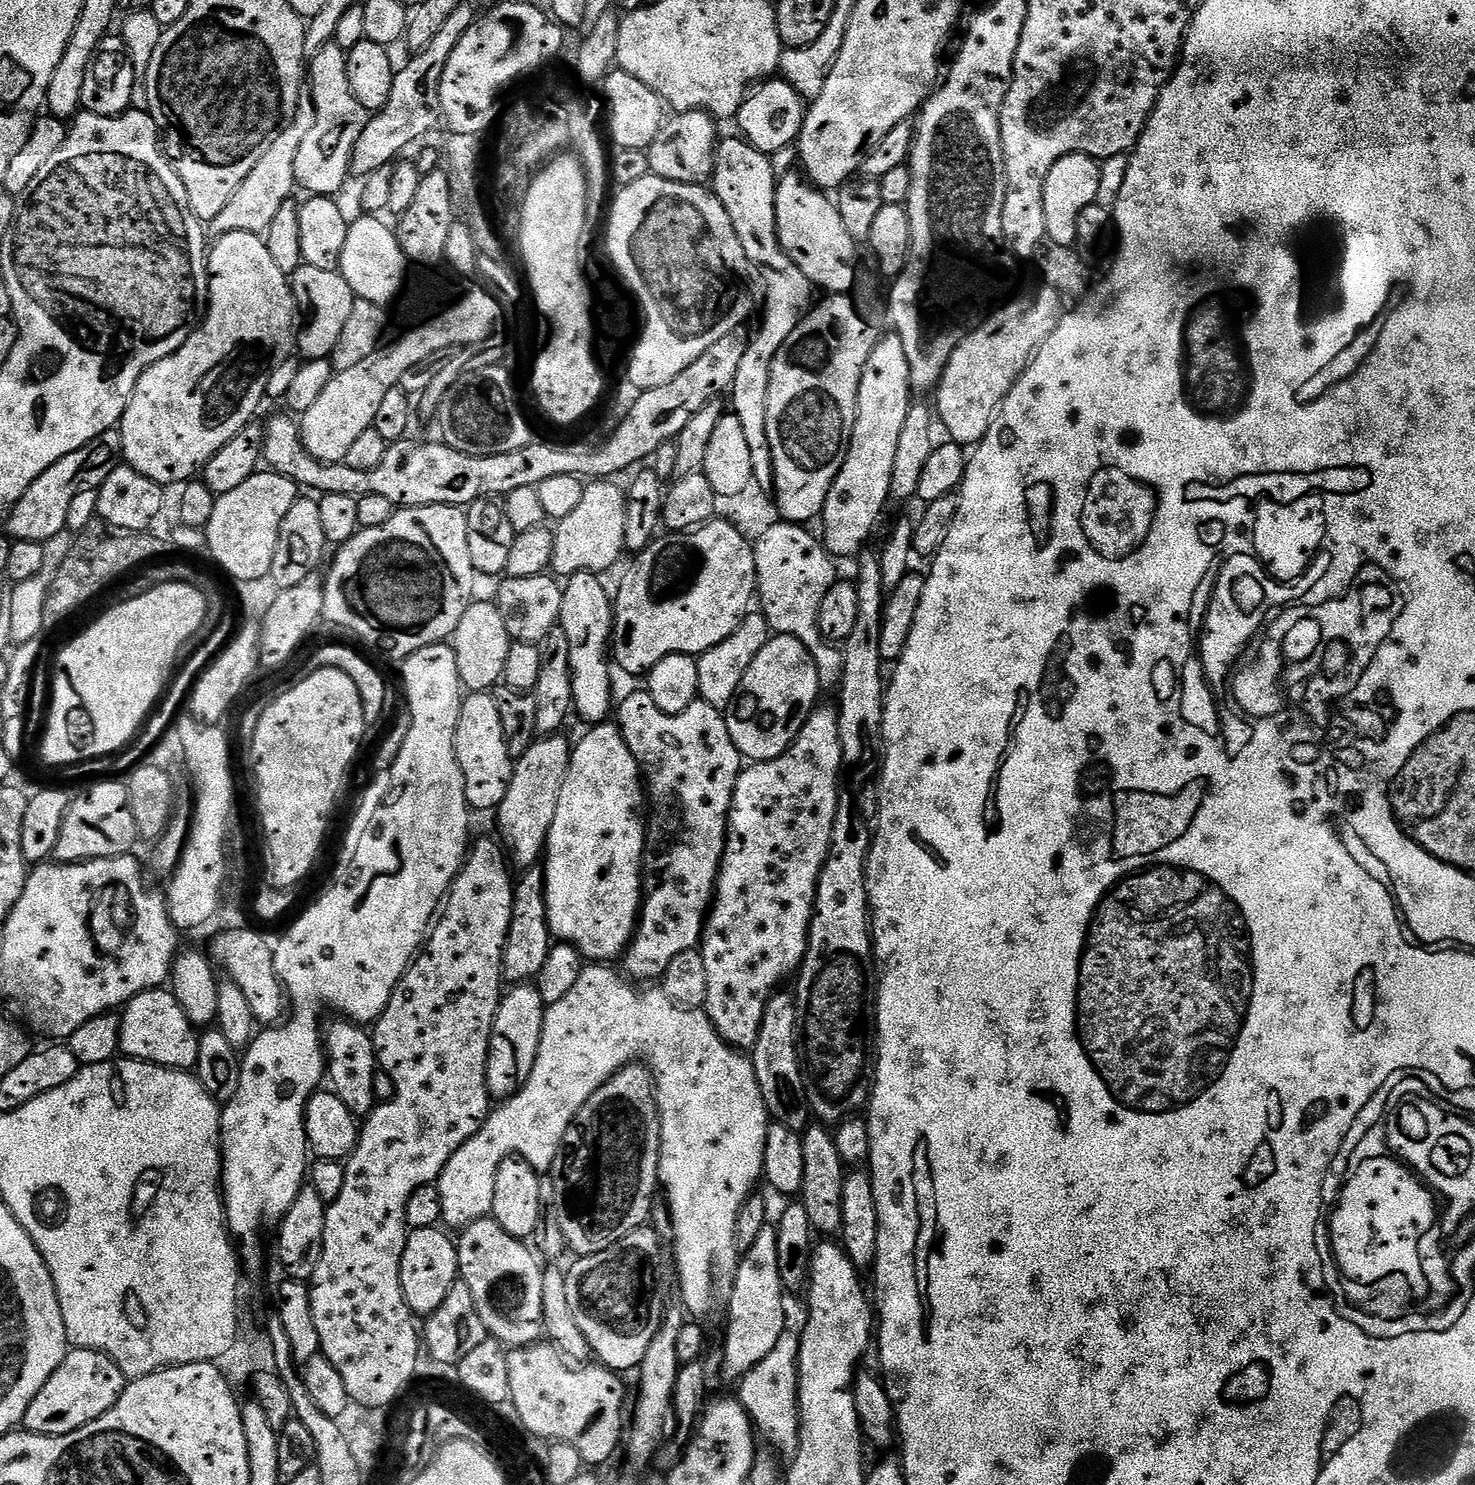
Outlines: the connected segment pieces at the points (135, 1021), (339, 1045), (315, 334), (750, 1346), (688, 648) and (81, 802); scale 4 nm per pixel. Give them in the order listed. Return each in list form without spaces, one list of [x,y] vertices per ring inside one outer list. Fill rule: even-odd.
[[[163,987],[143,992],[128,1001],[120,1016],[120,1052],[130,1060],[145,1060],[147,1064],[161,1064],[163,1068],[195,1069],[198,1062],[197,1029],[186,1018],[180,1003],[171,991]]]
[[[336,1018],[322,1032],[322,1043],[326,1049],[326,1076],[331,1091],[346,1105],[346,1110],[357,1118],[367,1118],[378,1101],[374,1094],[374,1078],[378,1071],[376,1047],[371,1035],[361,1025],[347,1019]]]
[[[301,263],[298,270],[291,272],[290,283],[292,285],[292,293],[296,299],[298,320],[300,323],[298,331],[294,336],[295,351],[297,353],[301,352],[299,355],[303,357],[305,361],[327,360],[331,357],[335,347],[338,346],[338,342],[342,338],[343,327],[346,326],[347,319],[350,318],[352,303],[354,301],[350,286],[339,270],[335,272],[331,272],[330,270],[318,270],[318,266],[310,266],[305,263]]]
[[[765,1226],[754,1246],[739,1257],[731,1277],[732,1293],[728,1296],[728,1329],[724,1332],[724,1376],[733,1382],[744,1379],[770,1350],[778,1346],[778,1338],[786,1330],[784,1296],[786,1289],[778,1270],[778,1238],[775,1227]]]
[[[713,518],[706,524],[701,524],[695,530],[681,532],[679,534],[664,534],[652,541],[643,552],[635,557],[636,560],[628,568],[628,573],[620,580],[620,589],[614,592],[614,623],[612,625],[612,643],[610,645],[611,655],[614,657],[614,664],[621,668],[624,672],[629,672],[632,676],[643,677],[652,671],[652,668],[658,662],[662,662],[662,658],[673,656],[674,654],[682,654],[699,658],[706,650],[710,650],[714,646],[718,646],[718,642],[722,642],[726,638],[730,638],[730,634],[734,634],[734,630],[738,630],[738,626],[744,621],[744,617],[749,615],[753,606],[754,597],[757,595],[756,587],[756,568],[755,554],[753,545],[749,538],[743,535],[731,523],[731,521],[723,518]]]
[[[100,780],[85,792],[71,797],[54,856],[62,864],[79,864],[81,860],[127,856],[135,844],[138,844],[138,833],[134,814],[130,810],[127,783]]]

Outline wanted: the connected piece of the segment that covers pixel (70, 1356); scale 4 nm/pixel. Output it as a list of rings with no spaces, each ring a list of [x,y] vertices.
[[[72,1348],[66,1354],[62,1366],[58,1366],[58,1370],[54,1370],[54,1374],[50,1374],[50,1378],[46,1378],[46,1386],[42,1386],[42,1390],[38,1390],[34,1402],[30,1402],[22,1421],[23,1431],[33,1432],[39,1436],[65,1436],[70,1434],[74,1430],[102,1418],[102,1414],[106,1414],[114,1407],[124,1392],[125,1383],[124,1371],[106,1354],[102,1354],[98,1350]]]

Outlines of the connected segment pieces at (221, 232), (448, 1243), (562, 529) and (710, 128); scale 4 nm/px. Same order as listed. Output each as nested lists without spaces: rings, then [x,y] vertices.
[[[301,91],[300,101],[290,126],[286,126],[286,130],[278,134],[277,140],[270,145],[270,150],[266,150],[266,154],[262,154],[262,159],[254,165],[254,170],[246,174],[242,186],[234,190],[234,198],[226,202],[226,207],[218,213],[218,218],[210,221],[210,232],[213,237],[225,236],[231,232],[267,233],[270,222],[274,222],[274,214],[282,210],[287,200],[293,199],[292,188],[297,187],[294,178],[294,158],[298,158],[298,149],[306,139],[306,134],[314,130],[315,113],[311,91]]]
[[[414,1228],[408,1233],[406,1250],[402,1254],[402,1294],[404,1301],[410,1306],[413,1316],[426,1318],[442,1306],[446,1294],[450,1294],[450,1286],[458,1283],[460,1263],[458,1262],[457,1241],[447,1236],[447,1231],[440,1232],[435,1228]]]
[[[611,479],[607,480],[594,480],[585,483],[584,493],[582,494],[582,502],[578,502],[577,508],[571,514],[566,514],[566,518],[562,518],[554,528],[554,554],[552,555],[552,562],[550,565],[551,571],[557,577],[567,578],[578,574],[579,572],[595,572],[597,574],[604,574],[607,568],[612,568],[620,560],[620,555],[625,555],[626,549],[624,547],[624,539],[626,538],[626,492],[623,487],[619,488],[616,482]]]
[[[681,112],[665,119],[658,138],[647,148],[647,171],[653,176],[661,176],[670,182],[707,185],[712,179],[714,158],[716,157],[717,121],[706,112]]]

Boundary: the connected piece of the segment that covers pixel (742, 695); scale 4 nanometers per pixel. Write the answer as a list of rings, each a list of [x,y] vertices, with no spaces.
[[[773,635],[769,638],[766,646],[762,646],[762,650],[758,650],[754,662],[750,662],[750,670],[746,670],[736,691],[736,698],[726,710],[730,738],[741,757],[745,761],[755,762],[773,760],[781,756],[802,730],[812,709],[817,707],[819,700],[816,699],[820,695],[822,695],[822,689],[818,670],[808,648],[798,638],[780,635]]]

